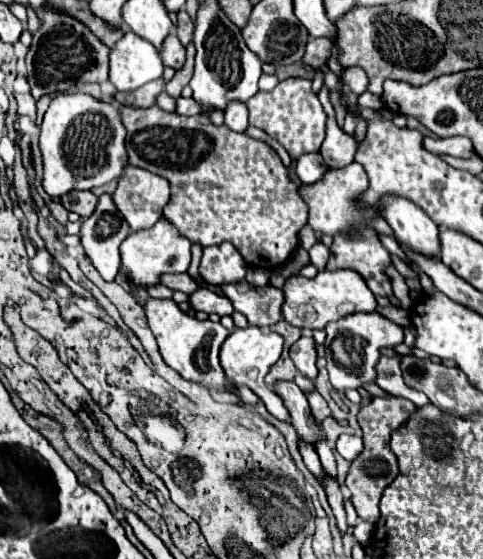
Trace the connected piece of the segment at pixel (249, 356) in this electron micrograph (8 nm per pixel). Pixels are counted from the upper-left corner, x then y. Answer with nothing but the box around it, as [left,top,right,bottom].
[221,327,289,421]

